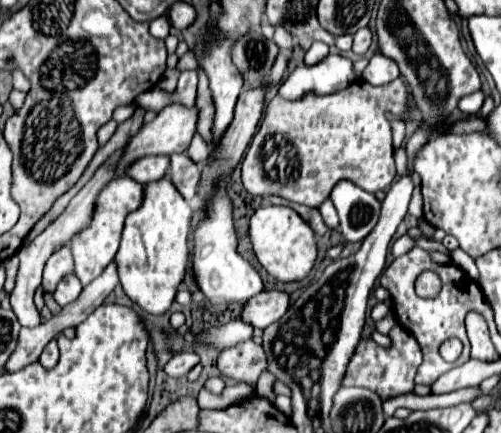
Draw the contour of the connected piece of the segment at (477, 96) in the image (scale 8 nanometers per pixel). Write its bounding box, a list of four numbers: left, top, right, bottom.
[458,91,484,115]

